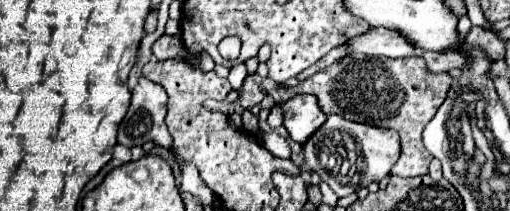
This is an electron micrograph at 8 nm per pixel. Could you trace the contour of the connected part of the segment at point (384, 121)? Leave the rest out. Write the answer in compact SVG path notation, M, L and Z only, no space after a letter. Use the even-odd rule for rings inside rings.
M348 54L336 64L320 70L318 74L299 82L294 88L284 88L282 84L264 78L262 88L274 98L276 104L292 98L294 94L314 94L324 114L340 114L352 122L364 122L378 128L394 128L402 140L402 156L394 164L392 174L402 178L416 178L428 172L432 160L422 144L422 130L432 120L436 110L446 100L452 78L448 72L426 72L426 62L422 56L412 58L380 58L380 56L358 56Z

